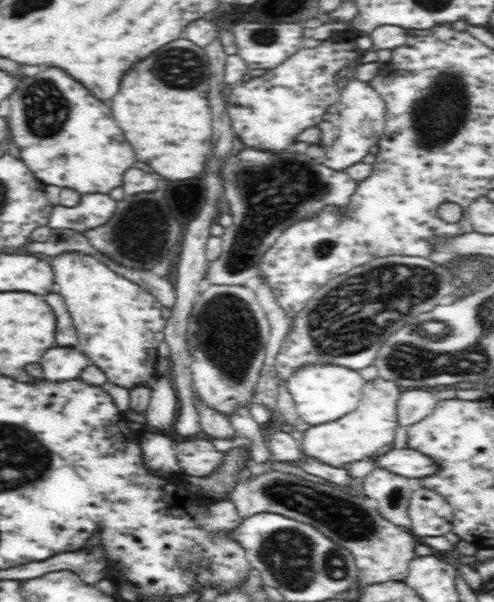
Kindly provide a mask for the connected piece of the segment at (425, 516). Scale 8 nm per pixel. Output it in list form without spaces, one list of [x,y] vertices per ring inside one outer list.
[[[415,487],[412,501],[408,507],[411,520],[411,533],[422,539],[424,537],[445,536],[453,532],[450,505],[445,498],[435,491]]]

